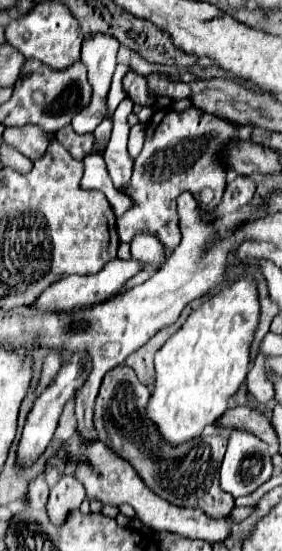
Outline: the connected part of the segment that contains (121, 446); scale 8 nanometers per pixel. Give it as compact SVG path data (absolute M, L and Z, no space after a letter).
M118 365L102 379L100 393L94 405L94 427L98 437L108 443L120 457L134 463L142 481L162 499L180 507L198 507L210 519L226 519L234 509L234 497L220 489L218 467L226 451L226 439L200 435L180 447L170 447L158 439L156 427L146 417L144 409L150 391L142 385L128 365Z

